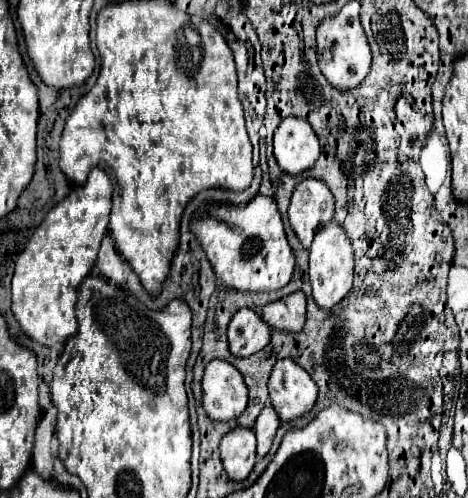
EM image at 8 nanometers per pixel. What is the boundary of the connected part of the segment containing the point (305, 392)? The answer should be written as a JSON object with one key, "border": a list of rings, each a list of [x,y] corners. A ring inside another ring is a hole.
{"border":[[[278,360],[268,380],[272,406],[282,422],[308,414],[318,398],[318,386],[294,360]]]}

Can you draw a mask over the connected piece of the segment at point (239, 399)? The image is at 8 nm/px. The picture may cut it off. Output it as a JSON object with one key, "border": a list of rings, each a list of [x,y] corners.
{"border":[[[212,360],[202,378],[202,408],[214,422],[238,418],[248,402],[242,374],[224,360]]]}

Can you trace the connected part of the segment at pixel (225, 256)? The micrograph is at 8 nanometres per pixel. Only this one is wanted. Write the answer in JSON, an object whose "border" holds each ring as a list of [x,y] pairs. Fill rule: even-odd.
{"border":[[[256,194],[246,206],[204,204],[204,216],[192,228],[202,250],[216,270],[218,284],[236,292],[274,292],[284,288],[294,270],[294,254],[286,242],[276,202]]]}

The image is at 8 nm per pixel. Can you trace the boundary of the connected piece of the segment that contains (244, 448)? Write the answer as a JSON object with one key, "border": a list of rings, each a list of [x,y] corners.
{"border":[[[236,428],[222,438],[220,460],[230,480],[242,482],[256,464],[256,436],[254,430]]]}

